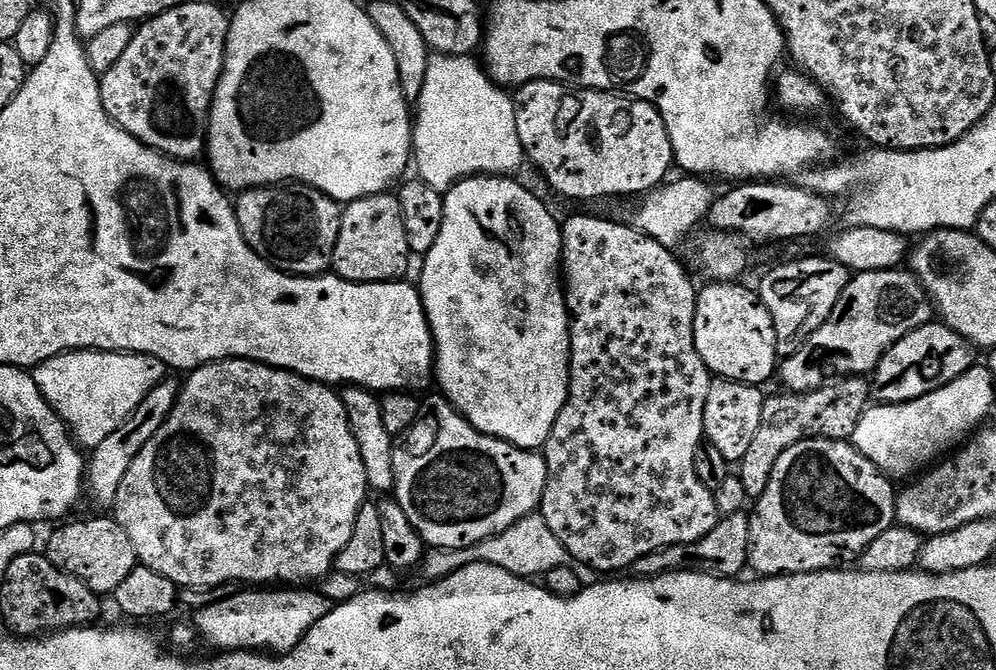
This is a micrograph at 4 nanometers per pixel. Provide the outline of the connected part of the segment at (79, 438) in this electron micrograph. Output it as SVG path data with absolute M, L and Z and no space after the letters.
M63 352L39 364L34 375L38 390L42 390L46 402L68 425L72 439L81 449L91 450L106 442L106 438L110 438L110 434L114 434L114 430L118 430L134 410L138 410L146 396L165 379L166 369L164 363L153 356L126 352Z

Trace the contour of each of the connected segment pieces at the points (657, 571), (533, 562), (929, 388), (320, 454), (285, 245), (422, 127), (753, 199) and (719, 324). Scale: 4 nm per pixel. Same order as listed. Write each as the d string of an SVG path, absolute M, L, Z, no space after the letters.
M747 511L729 516L721 516L720 521L698 542L679 544L669 548L660 548L654 554L646 554L646 558L638 558L630 569L637 580L653 580L655 576L664 576L668 572L706 572L710 576L736 578L740 571L748 568L748 551L750 550L751 515Z
M533 514L514 522L510 530L502 530L489 540L478 542L469 548L434 548L424 553L424 562L420 565L418 572L428 582L435 582L462 570L471 564L489 564L498 566L515 576L525 578L542 578L548 573L549 567L557 568L563 564L568 564L570 557L566 546L558 542L557 536L546 526L546 518L539 514Z
M943 322L924 324L918 330L906 334L878 362L870 376L870 396L876 404L901 404L914 402L922 394L930 394L966 374L974 366L973 345Z
M216 360L213 364L203 364L200 368L191 369L187 376L188 381L186 379L183 381L180 395L176 397L176 405L170 418L166 418L166 422L162 422L162 430L158 430L158 434L154 434L154 438L150 438L150 442L146 442L146 446L142 446L142 454L138 454L138 458L134 458L130 470L126 470L126 478L122 478L122 486L118 486L114 519L120 523L122 530L126 530L126 535L130 538L130 543L133 544L136 551L137 561L143 567L158 570L158 574L162 574L162 578L170 578L170 582L174 582L177 589L203 588L211 590L225 586L312 586L323 581L324 577L335 569L336 559L342 546L346 546L346 542L350 542L350 534L354 534L354 518L358 518L358 510L370 496L366 466L362 466L362 450L358 450L354 430L350 430L350 422L346 418L346 406L340 400L340 392L335 387L320 384L317 380L307 380L305 376L299 376L281 368L271 368L268 364L259 364L256 360Z
M308 184L250 188L235 197L242 238L271 268L290 276L323 276L332 267L342 208L325 192Z
M433 55L430 66L426 66L426 86L422 88L418 107L414 110L414 131L412 134L412 146L414 149L414 168L417 168L419 179L425 180L434 190L445 193L452 185L459 180L466 180L470 176L506 176L511 177L516 174L520 167L525 167L526 157L524 147L518 138L518 122L516 121L516 106L513 97L501 85L497 84L487 71L479 63L475 64L472 56L442 56Z
M740 182L729 188L708 212L711 227L718 232L731 232L749 241L804 240L824 231L832 220L833 201L799 188L795 182Z
M712 282L707 285L709 288L699 289L694 314L694 342L698 346L698 354L702 354L702 362L706 362L713 377L764 386L771 376L773 379L778 368L774 322L770 318L770 310L766 310L760 301L759 291L752 289L751 292L742 285L740 282Z

